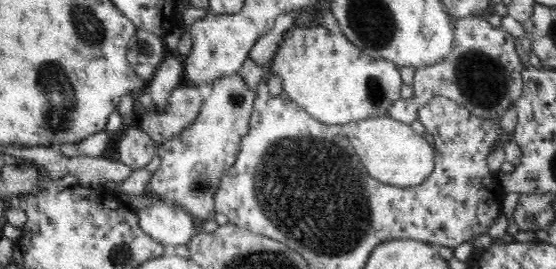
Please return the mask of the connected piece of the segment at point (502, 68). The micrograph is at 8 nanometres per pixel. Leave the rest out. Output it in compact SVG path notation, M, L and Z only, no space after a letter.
M478 16L455 20L454 46L450 54L434 66L415 69L413 95L410 100L399 99L390 108L390 116L399 122L412 125L419 121L419 111L435 97L447 97L470 113L484 119L500 121L502 115L520 99L522 57L516 53L514 37L502 28L494 27Z

